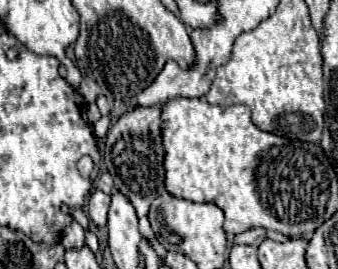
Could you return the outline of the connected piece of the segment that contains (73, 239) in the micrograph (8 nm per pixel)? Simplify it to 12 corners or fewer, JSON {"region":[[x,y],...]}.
{"region":[[77,221],[61,233],[61,245],[81,247],[85,243],[83,227]]}

